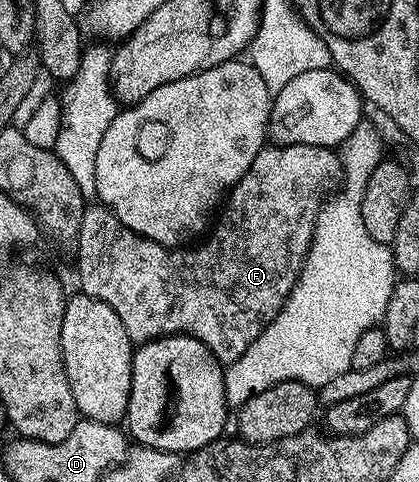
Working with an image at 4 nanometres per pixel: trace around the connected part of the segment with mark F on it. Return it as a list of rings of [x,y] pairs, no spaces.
[[[304,144],[265,146],[257,154],[257,158],[253,158],[253,166],[249,166],[247,173],[235,183],[234,188],[226,197],[209,235],[199,242],[204,242],[204,244],[196,243],[194,246],[180,246],[173,249],[166,248],[163,244],[153,242],[144,236],[139,236],[133,230],[126,228],[108,208],[98,202],[92,203],[92,208],[90,205],[83,209],[81,230],[79,231],[77,259],[79,259],[79,284],[83,287],[80,288],[82,295],[92,296],[105,302],[105,306],[109,306],[109,310],[113,310],[113,314],[117,314],[117,318],[121,318],[121,326],[125,326],[125,334],[129,334],[129,338],[136,345],[146,344],[148,340],[159,340],[162,336],[192,336],[200,340],[219,359],[220,364],[224,366],[231,364],[237,358],[241,358],[241,354],[245,354],[245,350],[249,350],[249,346],[253,346],[253,342],[261,334],[261,330],[265,330],[265,326],[269,326],[269,322],[273,322],[273,318],[285,306],[285,302],[297,282],[299,272],[303,268],[307,251],[311,248],[311,239],[315,233],[319,209],[325,200],[323,183],[327,179],[338,181],[340,176],[341,160],[332,149],[305,146]]]

